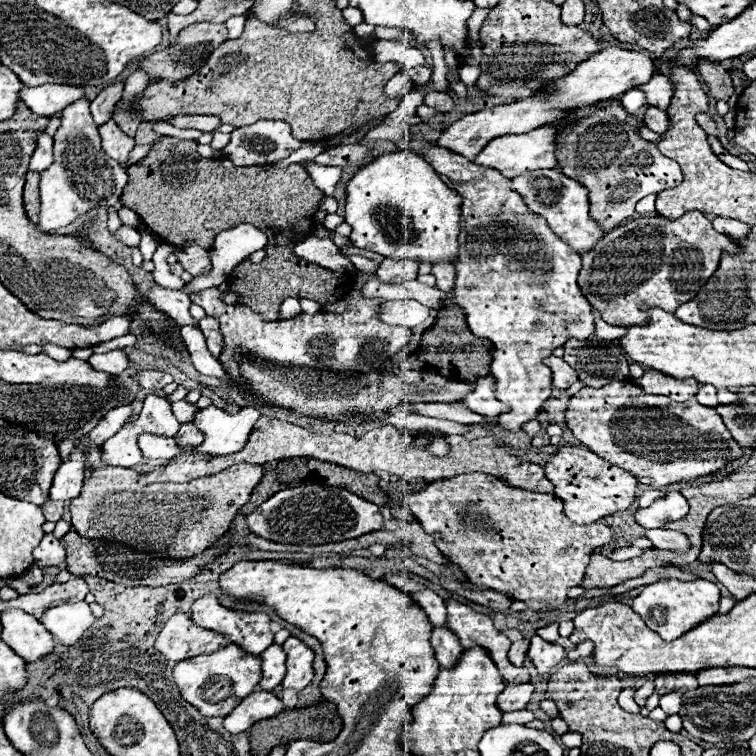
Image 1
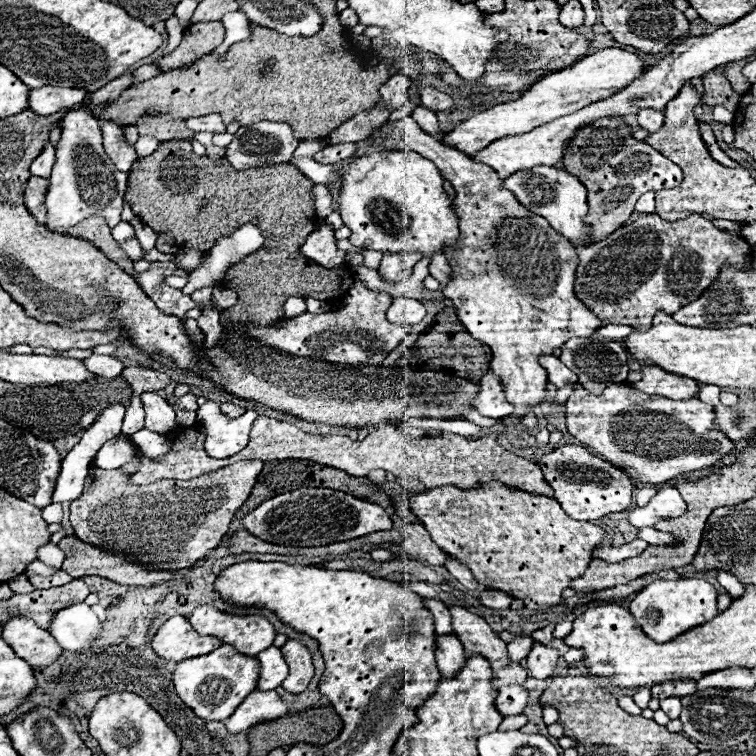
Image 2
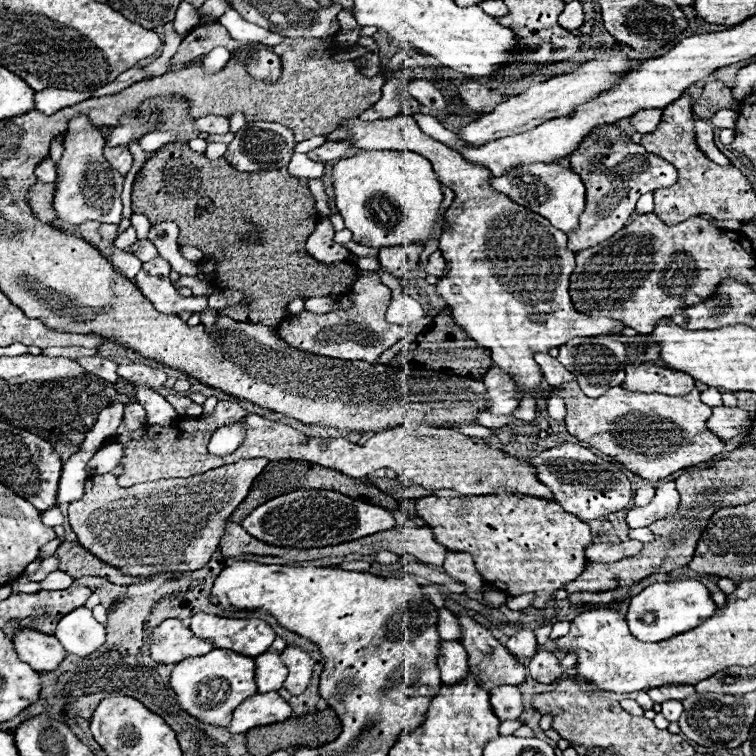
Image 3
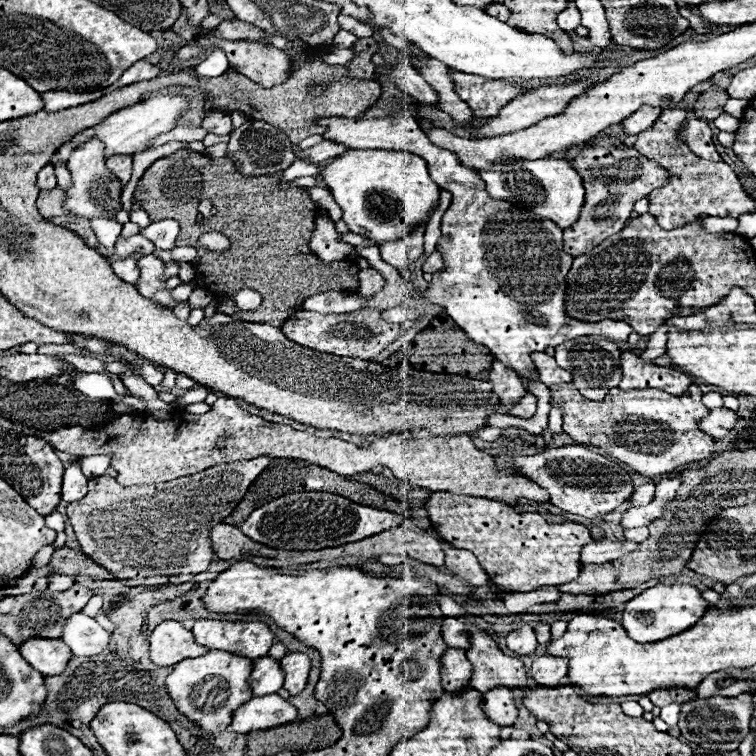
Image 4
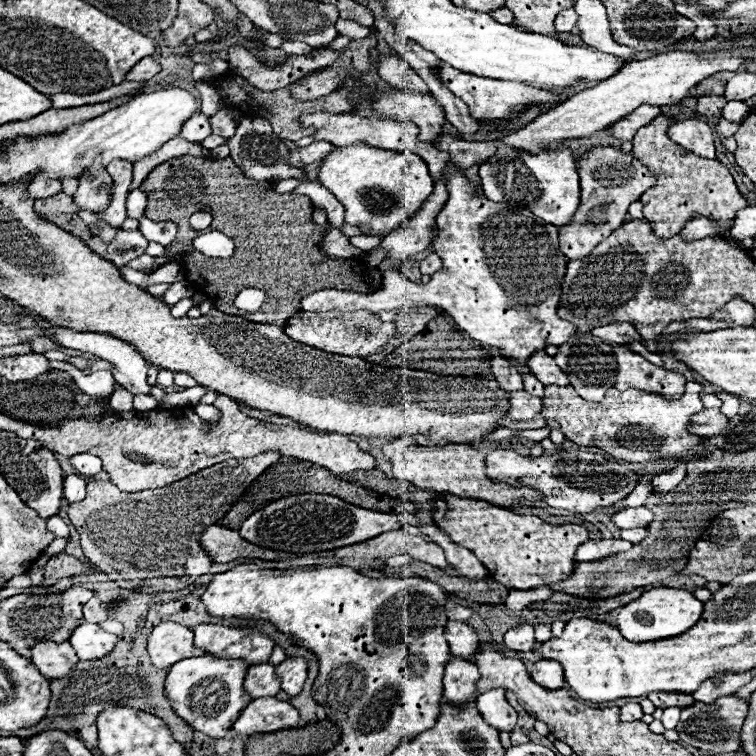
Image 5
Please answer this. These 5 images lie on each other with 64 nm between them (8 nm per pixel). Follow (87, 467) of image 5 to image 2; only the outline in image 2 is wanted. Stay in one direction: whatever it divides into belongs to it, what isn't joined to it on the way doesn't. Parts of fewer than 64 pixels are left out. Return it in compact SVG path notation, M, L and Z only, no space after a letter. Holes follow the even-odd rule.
M118 434L114 440L108 440L96 454L94 466L104 470L116 470L136 460L136 446L132 444L130 436Z

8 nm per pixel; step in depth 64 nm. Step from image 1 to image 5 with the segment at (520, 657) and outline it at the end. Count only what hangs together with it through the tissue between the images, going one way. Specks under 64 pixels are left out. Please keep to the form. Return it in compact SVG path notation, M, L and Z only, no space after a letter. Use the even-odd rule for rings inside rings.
M522 624L522 626L510 628L510 630L504 634L504 644L506 644L510 650L516 650L516 652L532 652L534 646L536 646L534 626Z

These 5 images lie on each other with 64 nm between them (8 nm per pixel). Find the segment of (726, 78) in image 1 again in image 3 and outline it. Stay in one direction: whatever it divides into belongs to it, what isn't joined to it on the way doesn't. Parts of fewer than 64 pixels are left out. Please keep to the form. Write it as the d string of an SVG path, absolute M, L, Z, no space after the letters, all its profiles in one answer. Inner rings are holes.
M720 80L706 82L702 96L694 102L692 110L698 118L712 118L716 110L720 108L732 108L736 98L732 96L732 90L724 86Z

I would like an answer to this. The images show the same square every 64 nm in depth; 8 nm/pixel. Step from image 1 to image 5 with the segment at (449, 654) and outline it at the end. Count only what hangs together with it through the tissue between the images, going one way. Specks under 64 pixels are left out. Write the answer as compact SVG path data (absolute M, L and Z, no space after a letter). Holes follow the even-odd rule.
M452 656L444 670L444 698L450 704L464 704L470 698L476 698L476 680L478 668L472 662L466 662L458 656Z

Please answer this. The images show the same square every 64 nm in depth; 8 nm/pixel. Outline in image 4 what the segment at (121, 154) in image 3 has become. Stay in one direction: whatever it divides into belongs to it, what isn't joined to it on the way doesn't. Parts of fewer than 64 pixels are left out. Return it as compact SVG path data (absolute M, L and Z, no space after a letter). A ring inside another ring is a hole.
M110 156L110 158L106 158L106 164L120 178L120 182L124 186L132 172L132 156Z

